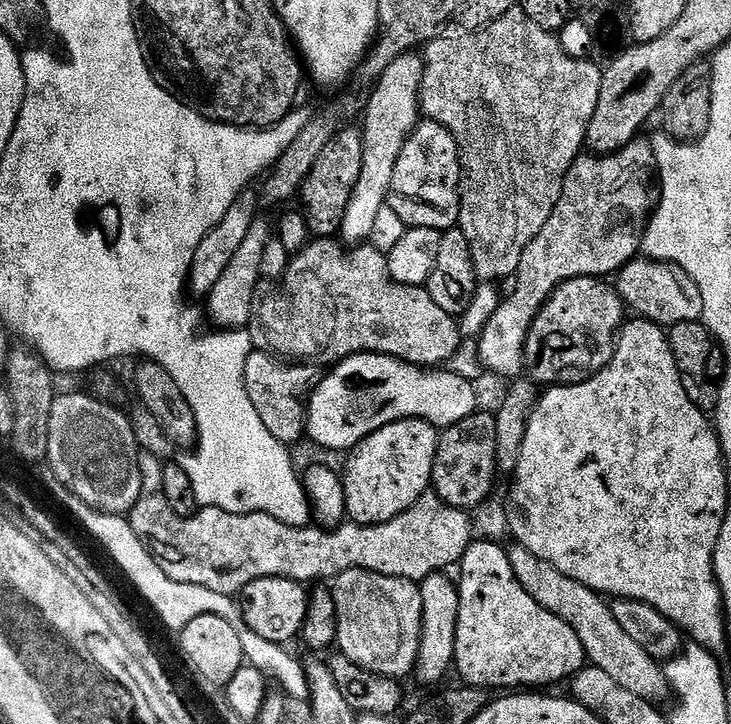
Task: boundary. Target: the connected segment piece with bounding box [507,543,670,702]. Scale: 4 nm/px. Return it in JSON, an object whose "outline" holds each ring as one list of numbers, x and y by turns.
{"outline":[[513,543,507,549,514,574,518,582,546,610,562,618,578,634,584,647,584,655,595,667,606,670,614,682,630,690,641,700,659,701,659,696,669,695,670,689,665,676,665,669,658,663,657,657,648,649,634,642,626,630,614,618,611,607,599,592,593,592,582,582,562,574,550,562,530,554,522,545]]}

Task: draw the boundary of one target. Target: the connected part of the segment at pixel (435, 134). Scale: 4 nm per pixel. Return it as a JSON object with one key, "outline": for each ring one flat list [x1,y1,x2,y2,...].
{"outline":[[425,119,423,122,417,123,416,128,411,134,408,135,408,141,406,146,402,146,402,154,398,154,398,166,394,166,394,178,392,179,392,190,391,195,405,196,408,200,416,200,413,204,408,204,405,208,401,207,399,209,399,214,404,219,405,225,411,226,413,228,438,228,441,230,447,230,459,221,460,218,460,151,456,145,456,139,450,134,450,130,446,130,440,124,435,124,433,120]]}

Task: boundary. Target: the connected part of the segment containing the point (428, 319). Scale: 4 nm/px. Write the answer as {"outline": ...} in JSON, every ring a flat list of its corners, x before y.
{"outline":[[313,239,300,252,295,253,289,259,288,268,282,277,284,289,281,292,261,291,257,295,254,315,250,321,250,331,257,349,267,350,280,358,284,358,283,356,297,356,300,360,332,360,331,362,345,360,347,356,354,356,357,352,376,352,379,356,394,356,397,360,403,360,404,363,413,366,440,366,443,365,440,364,443,360,448,360,455,354,456,347,460,344,460,328,456,325,459,323,453,316,446,314,442,310,442,306,438,306,438,302,434,302,434,298,430,298,427,287,415,288,414,286,394,282,390,278,387,255,375,246,356,246,348,250,348,253,344,253,343,250,345,251,335,239]]}

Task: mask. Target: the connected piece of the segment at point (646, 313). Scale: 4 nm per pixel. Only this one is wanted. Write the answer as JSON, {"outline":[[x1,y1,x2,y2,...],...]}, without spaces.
{"outline":[[637,258,631,260,626,267,621,268,618,279,614,287,624,299,625,305,632,308,637,317,650,320,654,324,661,326,671,326,678,322,694,322,700,320,704,315,702,306,702,290,676,264,663,264,661,260,649,260,647,258]]}

